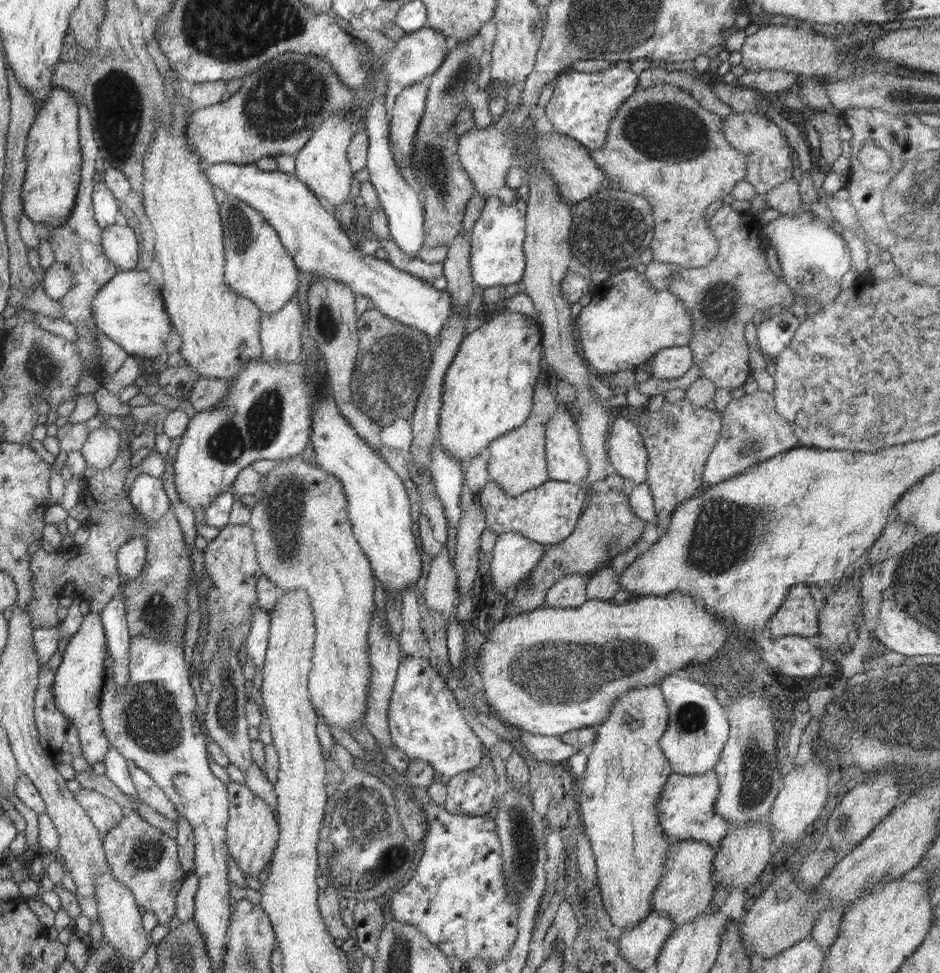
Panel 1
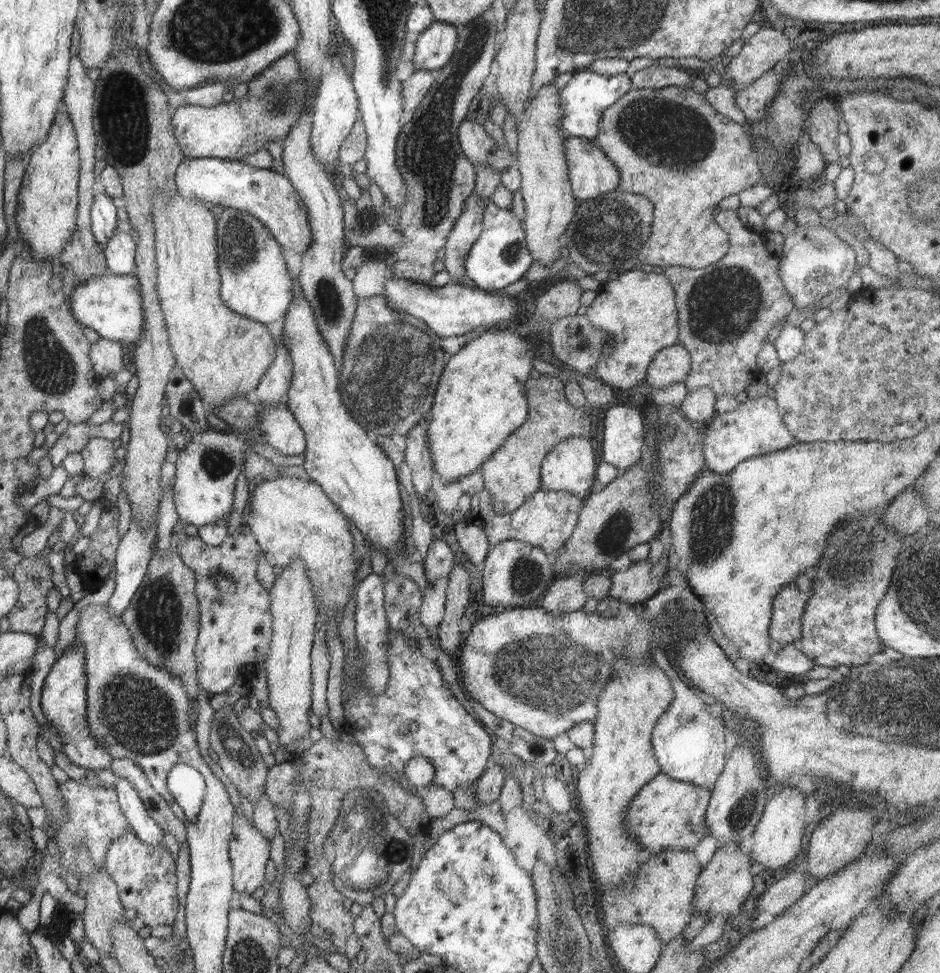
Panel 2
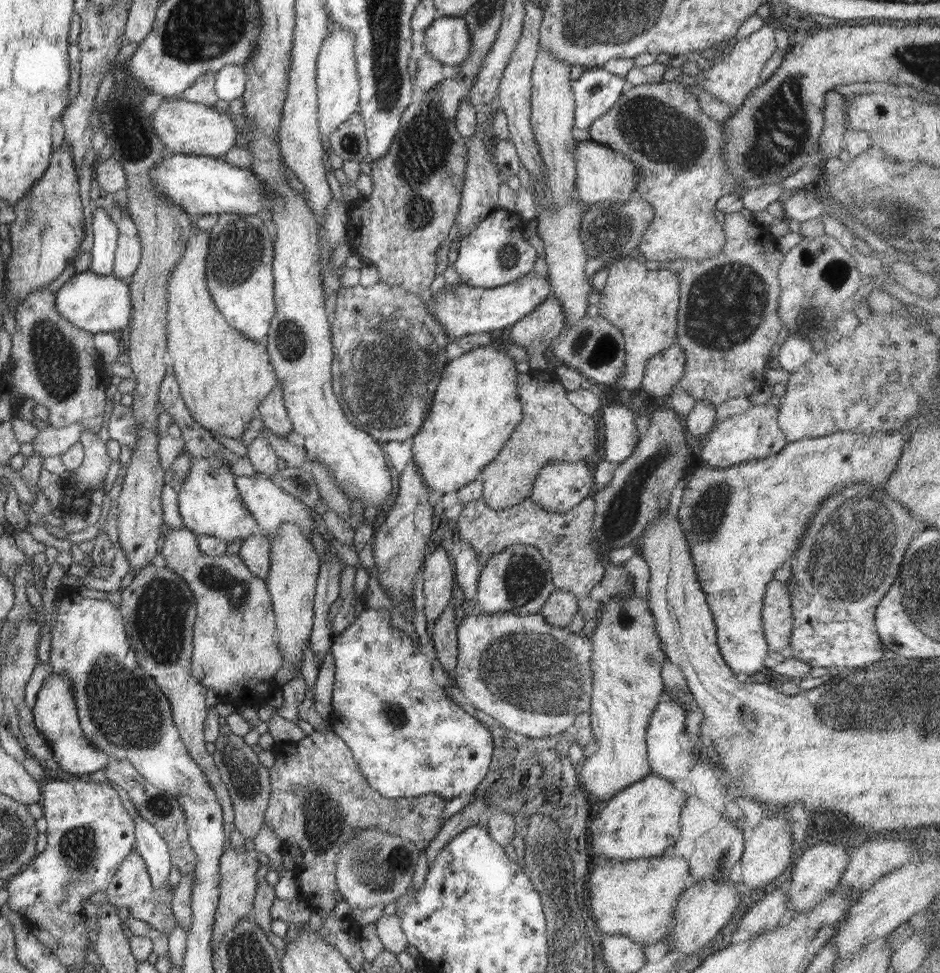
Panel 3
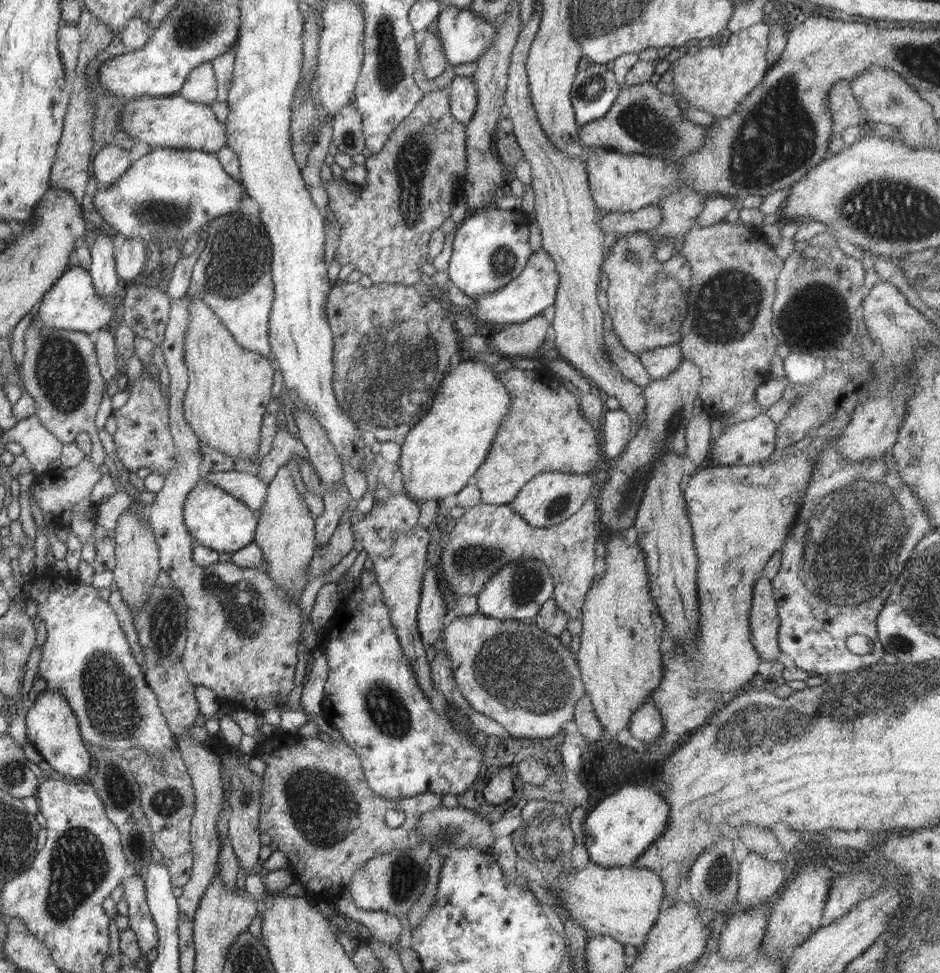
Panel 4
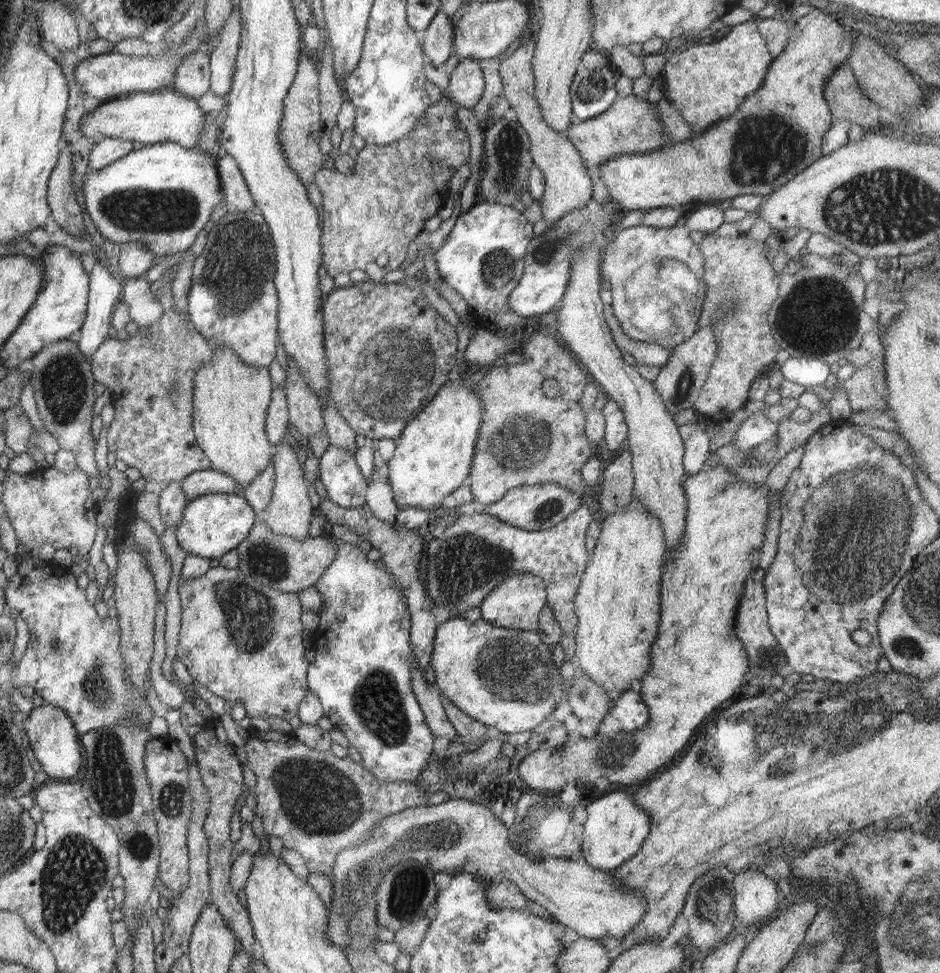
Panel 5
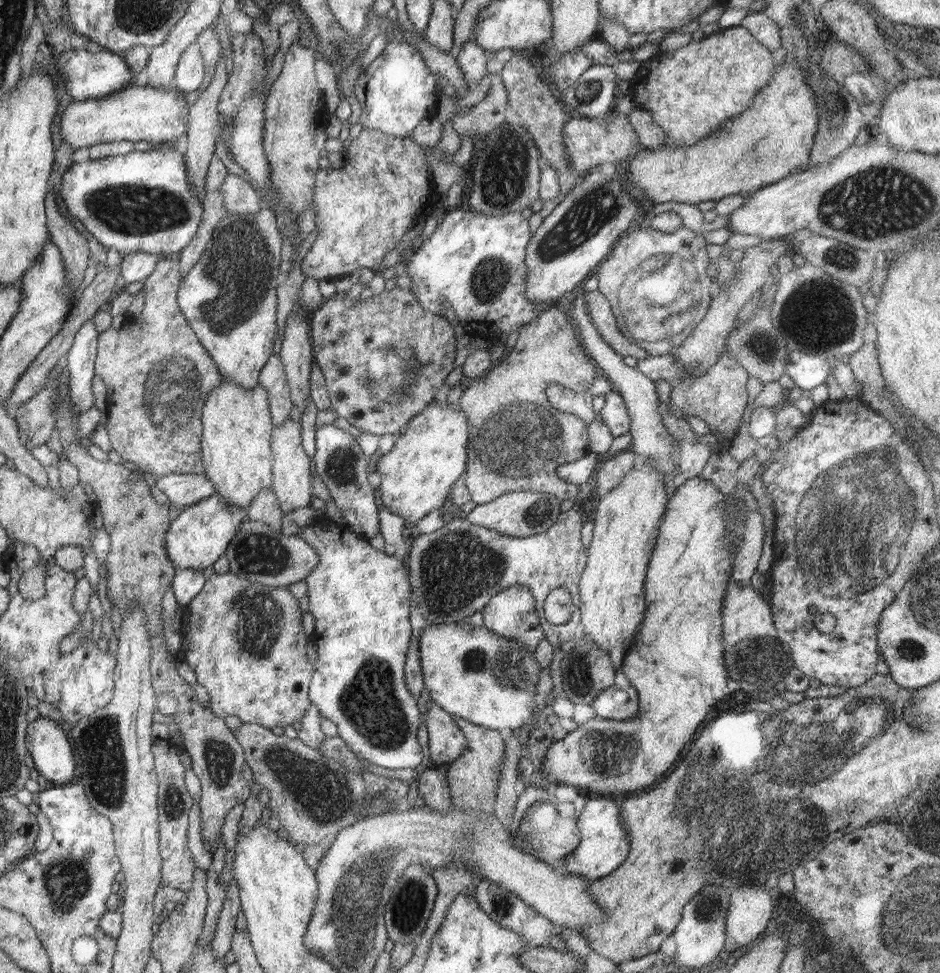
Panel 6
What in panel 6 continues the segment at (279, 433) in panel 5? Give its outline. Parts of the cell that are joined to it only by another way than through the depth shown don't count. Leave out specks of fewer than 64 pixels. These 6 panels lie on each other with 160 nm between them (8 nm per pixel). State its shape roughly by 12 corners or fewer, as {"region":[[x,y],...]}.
{"region":[[278,353],[259,374],[268,390],[273,426],[289,418],[293,402]]}

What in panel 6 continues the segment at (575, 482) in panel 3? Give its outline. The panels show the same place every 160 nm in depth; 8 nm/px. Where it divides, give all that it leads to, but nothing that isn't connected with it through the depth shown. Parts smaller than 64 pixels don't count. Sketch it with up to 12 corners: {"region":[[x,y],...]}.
{"region":[[510,492],[464,517],[524,538],[548,530],[565,504],[544,492]]}

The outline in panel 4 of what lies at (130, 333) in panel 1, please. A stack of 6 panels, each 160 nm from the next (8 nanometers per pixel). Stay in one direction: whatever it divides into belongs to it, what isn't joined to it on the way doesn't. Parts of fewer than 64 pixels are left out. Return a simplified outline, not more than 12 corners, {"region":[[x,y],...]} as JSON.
{"region":[[74,263],[52,285],[33,328],[106,328],[115,296],[103,298]]}

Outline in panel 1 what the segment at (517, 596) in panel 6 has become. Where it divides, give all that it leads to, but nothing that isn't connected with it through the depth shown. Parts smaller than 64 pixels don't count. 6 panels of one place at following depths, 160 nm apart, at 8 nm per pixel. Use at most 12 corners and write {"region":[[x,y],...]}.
{"region":[[520,533],[497,535],[489,554],[496,592],[530,577],[545,547]]}

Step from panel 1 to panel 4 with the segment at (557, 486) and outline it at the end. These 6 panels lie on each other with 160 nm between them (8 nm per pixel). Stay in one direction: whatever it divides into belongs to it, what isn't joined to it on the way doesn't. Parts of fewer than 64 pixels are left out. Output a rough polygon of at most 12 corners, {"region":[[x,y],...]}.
{"region":[[594,492],[576,514],[530,526],[480,502],[446,523],[440,579],[477,596],[507,564],[548,567],[580,618],[596,577]]}

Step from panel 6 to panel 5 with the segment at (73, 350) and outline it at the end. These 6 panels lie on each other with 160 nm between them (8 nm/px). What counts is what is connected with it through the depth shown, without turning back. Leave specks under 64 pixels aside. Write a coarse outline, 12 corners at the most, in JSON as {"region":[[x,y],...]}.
{"region":[[98,261],[79,349],[90,358],[108,337],[120,276]]}

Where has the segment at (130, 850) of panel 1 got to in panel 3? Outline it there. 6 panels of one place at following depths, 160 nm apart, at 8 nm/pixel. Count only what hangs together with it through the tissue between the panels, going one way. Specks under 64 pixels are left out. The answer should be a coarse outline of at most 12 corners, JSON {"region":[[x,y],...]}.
{"region":[[136,850],[105,890],[116,907],[170,934],[173,888],[155,887]]}

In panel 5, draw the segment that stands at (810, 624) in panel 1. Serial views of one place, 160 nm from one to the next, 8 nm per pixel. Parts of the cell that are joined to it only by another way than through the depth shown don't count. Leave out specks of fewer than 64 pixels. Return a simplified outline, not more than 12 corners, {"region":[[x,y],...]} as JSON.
{"region":[[751,577],[735,633],[750,670],[780,674],[786,656],[768,625],[766,591]]}

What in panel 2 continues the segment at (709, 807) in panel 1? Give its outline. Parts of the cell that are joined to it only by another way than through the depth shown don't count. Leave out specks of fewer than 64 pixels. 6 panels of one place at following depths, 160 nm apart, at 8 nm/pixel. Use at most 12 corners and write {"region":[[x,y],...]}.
{"region":[[660,771],[623,824],[651,854],[710,835],[710,790]]}

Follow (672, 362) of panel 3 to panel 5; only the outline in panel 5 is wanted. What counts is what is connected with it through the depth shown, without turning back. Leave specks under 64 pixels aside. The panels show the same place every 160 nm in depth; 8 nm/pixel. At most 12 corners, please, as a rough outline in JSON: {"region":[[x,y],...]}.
{"region":[[604,304],[603,315],[614,342],[622,353],[638,363],[661,368],[671,349],[628,338]]}

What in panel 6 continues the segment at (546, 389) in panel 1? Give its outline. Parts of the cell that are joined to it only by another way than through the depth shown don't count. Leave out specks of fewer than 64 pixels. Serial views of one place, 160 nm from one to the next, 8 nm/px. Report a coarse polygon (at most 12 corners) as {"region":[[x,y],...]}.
{"region":[[555,305],[459,399],[463,476],[483,505],[579,485],[589,428],[553,407],[600,368]]}

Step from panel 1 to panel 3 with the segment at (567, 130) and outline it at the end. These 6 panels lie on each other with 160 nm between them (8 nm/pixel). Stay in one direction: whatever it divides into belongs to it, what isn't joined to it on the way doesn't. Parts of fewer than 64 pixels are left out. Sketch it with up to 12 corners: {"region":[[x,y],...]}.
{"region":[[604,68],[571,84],[574,127],[588,132],[615,106],[627,84]]}

